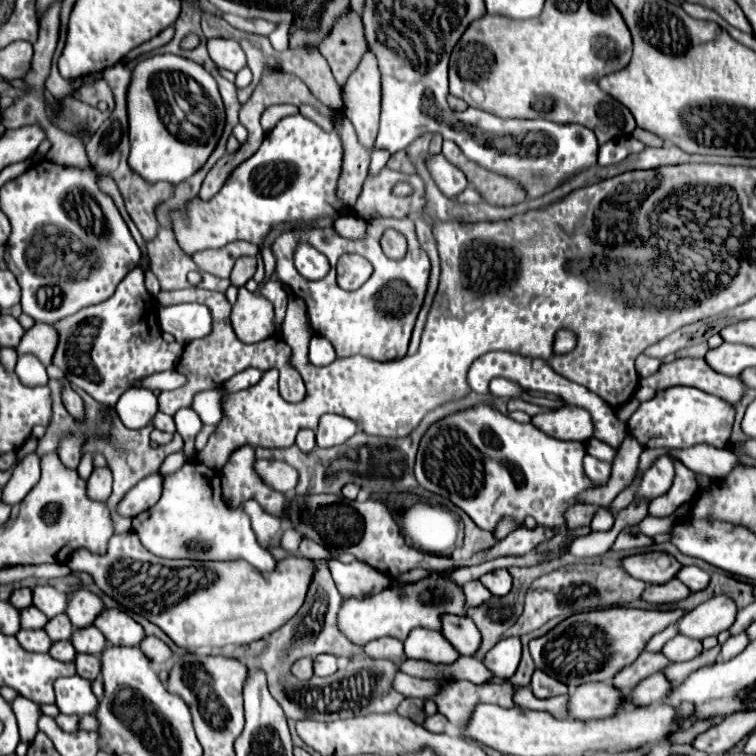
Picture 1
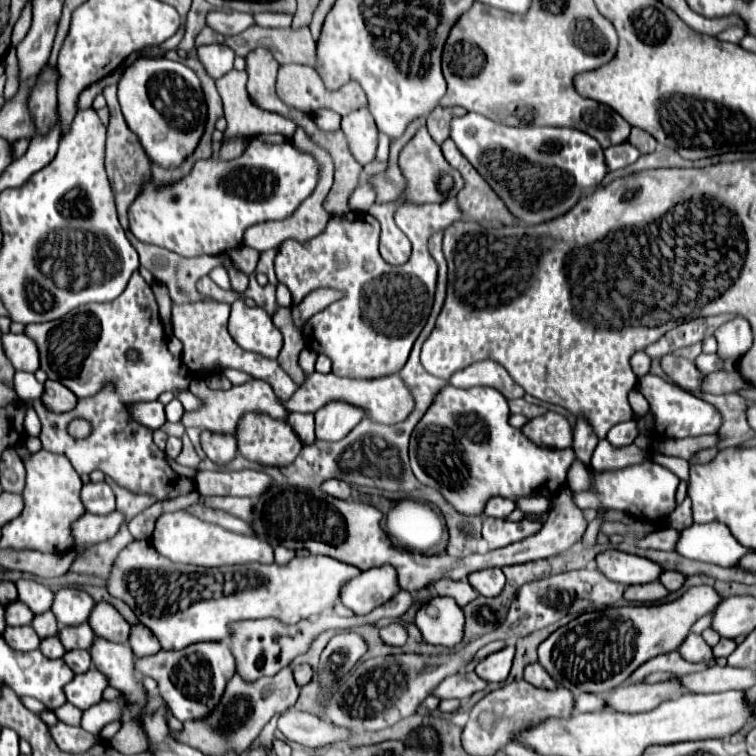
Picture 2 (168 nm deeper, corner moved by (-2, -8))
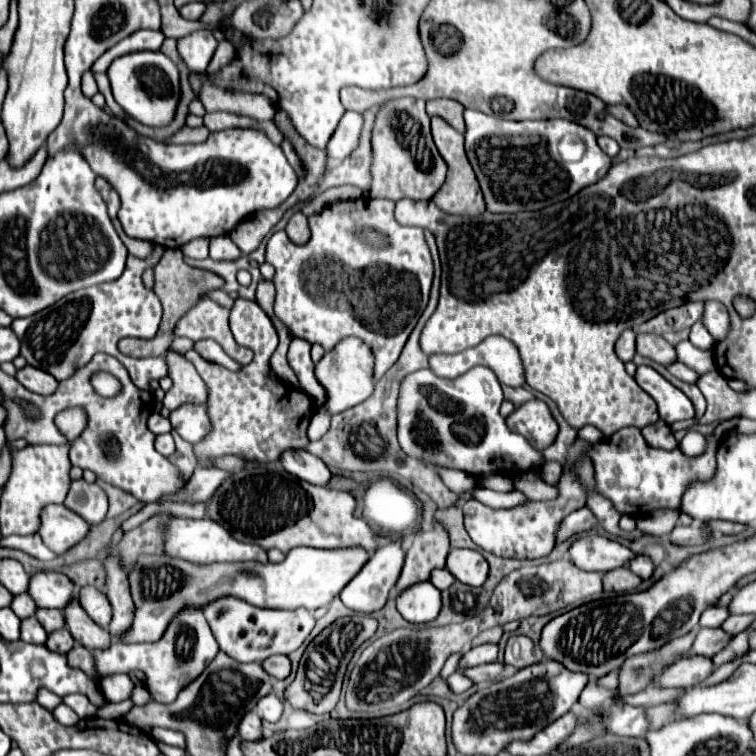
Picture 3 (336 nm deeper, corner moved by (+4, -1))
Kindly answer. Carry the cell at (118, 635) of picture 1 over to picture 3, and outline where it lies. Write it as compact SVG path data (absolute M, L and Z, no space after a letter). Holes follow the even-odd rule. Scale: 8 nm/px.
M84 586L80 588L80 606L88 612L88 616L104 630L108 630L110 618L112 618L112 608L110 602L106 598L106 594L102 594L98 588L94 586Z

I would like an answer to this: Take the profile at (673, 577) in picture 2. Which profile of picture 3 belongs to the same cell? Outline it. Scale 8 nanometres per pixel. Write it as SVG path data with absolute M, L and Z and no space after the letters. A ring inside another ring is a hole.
M636 556L636 560L628 560L626 568L628 568L630 572L634 572L636 576L640 576L642 580L646 580L646 578L650 578L650 576L652 576L654 564L650 562L650 558L648 558L648 556Z

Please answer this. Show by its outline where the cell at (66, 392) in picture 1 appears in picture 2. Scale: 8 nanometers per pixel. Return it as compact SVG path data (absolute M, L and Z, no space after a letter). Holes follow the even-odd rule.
M48 379L44 383L42 401L44 401L44 405L50 411L54 411L54 413L66 413L66 411L72 411L76 407L78 397L70 389L66 389L62 383Z

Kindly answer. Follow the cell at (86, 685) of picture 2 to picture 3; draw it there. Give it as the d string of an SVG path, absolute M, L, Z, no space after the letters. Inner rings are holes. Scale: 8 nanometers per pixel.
M74 644L72 652L68 652L68 664L74 666L74 668L84 670L88 676L96 676L96 668L94 668L92 654L90 654L88 648L84 648L80 644Z

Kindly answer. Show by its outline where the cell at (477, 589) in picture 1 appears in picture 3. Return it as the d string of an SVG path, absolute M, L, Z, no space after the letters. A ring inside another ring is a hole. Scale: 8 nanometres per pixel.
M438 568L436 572L432 572L430 582L432 582L438 590L446 590L446 588L450 588L450 586L452 586L454 576L450 574L450 570L448 570L448 568Z

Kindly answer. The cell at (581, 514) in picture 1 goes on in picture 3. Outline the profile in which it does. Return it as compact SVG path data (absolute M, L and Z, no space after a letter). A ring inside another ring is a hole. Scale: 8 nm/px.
M480 474L480 476L474 476L474 480L476 480L476 486L492 488L492 490L498 490L498 492L514 490L512 480L504 474Z

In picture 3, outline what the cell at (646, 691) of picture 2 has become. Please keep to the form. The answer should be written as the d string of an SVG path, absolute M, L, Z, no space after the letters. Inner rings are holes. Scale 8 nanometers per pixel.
M688 656L688 658L680 658L676 664L668 666L660 678L656 680L656 684L660 688L672 688L672 686L682 686L682 688L690 688L702 680L706 680L710 674L714 672L714 664L712 658L706 656Z

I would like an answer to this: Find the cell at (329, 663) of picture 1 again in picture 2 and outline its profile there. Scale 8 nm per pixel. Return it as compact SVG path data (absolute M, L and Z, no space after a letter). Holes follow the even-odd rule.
M296 665L294 667L294 679L296 679L296 683L300 687L306 685L306 683L310 683L312 681L312 675L314 675L314 671L312 671L310 665Z

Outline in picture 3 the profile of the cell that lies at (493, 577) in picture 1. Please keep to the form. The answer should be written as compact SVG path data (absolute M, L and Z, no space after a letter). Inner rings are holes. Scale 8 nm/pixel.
M454 548L448 554L448 570L452 576L468 586L482 586L488 578L488 562L476 550Z

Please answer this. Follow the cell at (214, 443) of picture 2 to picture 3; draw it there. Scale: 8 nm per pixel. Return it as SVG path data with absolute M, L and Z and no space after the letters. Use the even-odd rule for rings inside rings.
M184 404L184 408L176 408L170 412L172 428L190 444L202 440L210 430L210 420L204 404Z

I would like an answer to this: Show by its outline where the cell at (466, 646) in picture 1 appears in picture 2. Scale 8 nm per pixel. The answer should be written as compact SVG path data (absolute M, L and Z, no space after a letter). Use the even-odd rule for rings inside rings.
M434 597L428 605L422 605L416 613L416 625L422 631L426 643L456 647L462 643L464 615L458 603L450 597Z

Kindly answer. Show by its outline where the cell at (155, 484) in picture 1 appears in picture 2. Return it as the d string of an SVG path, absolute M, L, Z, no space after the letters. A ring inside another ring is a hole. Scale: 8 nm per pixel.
M114 511L110 515L92 515L86 513L82 515L82 519L78 519L74 523L74 539L76 545L74 549L88 549L100 541L106 541L110 537L114 537L120 529L120 525L126 523L126 515L122 515L120 511Z

